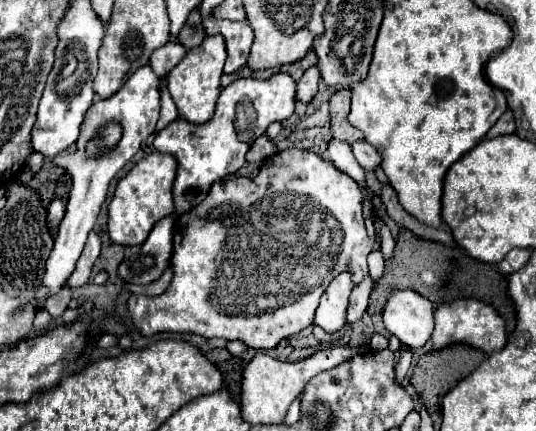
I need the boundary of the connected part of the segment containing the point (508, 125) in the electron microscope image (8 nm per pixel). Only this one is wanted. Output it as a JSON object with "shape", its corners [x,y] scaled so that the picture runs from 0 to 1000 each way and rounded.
{"shape":[[[940,258],[937,271],[925,281],[925,290],[907,309],[907,318],[925,318],[925,313],[944,313],[944,309],[959,309],[959,267],[955,258]]]}

